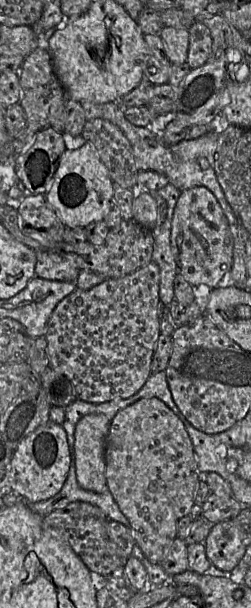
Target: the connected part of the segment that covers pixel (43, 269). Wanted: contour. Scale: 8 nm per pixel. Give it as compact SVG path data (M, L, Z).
M37 250L35 276L51 281L76 281L79 269L52 250Z

